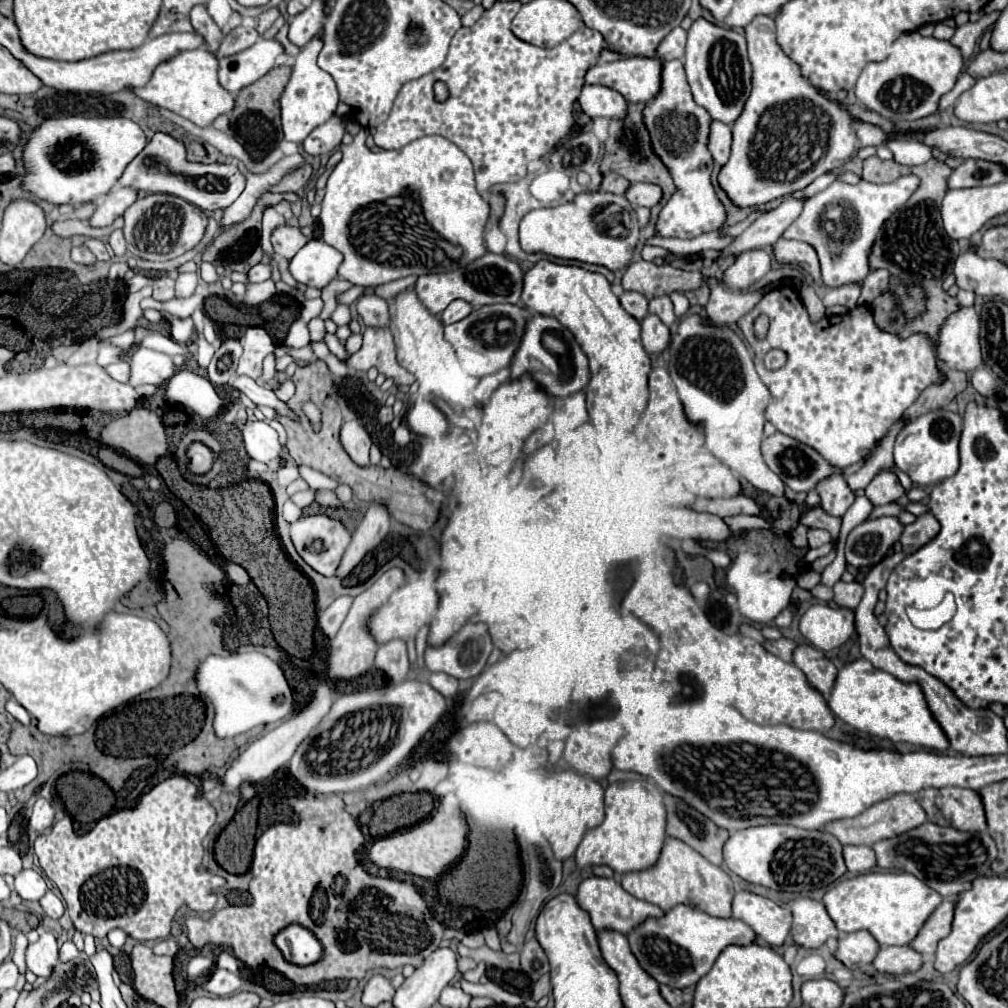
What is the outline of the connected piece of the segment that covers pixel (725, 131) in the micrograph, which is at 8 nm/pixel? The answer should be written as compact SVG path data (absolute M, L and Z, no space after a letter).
M723 122L711 124L711 136L709 136L709 150L713 154L713 160L719 166L725 166L731 154L731 128Z

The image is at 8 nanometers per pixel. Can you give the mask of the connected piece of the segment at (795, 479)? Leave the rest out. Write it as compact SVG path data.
M775 432L773 436L763 440L763 458L765 458L767 466L785 482L785 486L789 486L795 492L809 492L825 478L829 478L833 474L843 474L841 468L829 464L817 450L813 450L811 446L807 446L795 438L783 436L781 432Z

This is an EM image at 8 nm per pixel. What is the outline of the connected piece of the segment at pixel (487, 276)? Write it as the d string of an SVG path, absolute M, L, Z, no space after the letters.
M487 252L465 268L457 268L453 272L443 272L443 274L419 276L415 284L415 292L421 298L421 302L429 308L429 312L435 316L439 316L451 302L459 298L469 302L475 308L489 306L489 304L505 304L505 302L519 304L523 292L523 270L515 260Z

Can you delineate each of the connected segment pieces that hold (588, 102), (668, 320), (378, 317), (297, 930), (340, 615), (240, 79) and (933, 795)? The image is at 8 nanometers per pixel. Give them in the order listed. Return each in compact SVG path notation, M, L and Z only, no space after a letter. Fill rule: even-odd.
M583 86L579 104L581 110L591 118L601 116L601 118L625 120L629 116L627 100L607 86Z
M659 296L659 298L653 298L653 300L649 302L649 312L651 312L651 314L657 314L657 316L663 320L663 324L667 324L667 326L671 326L671 324L675 322L673 304L671 304L669 296Z
M375 292L363 294L357 300L357 312L363 318L365 326L389 326L387 302L383 298L379 298Z
M291 924L287 928L283 928L277 936L275 936L275 946L281 950L283 958L291 964L297 966L309 966L321 960L321 944L319 940L315 940L315 936L299 926L299 924Z
M339 596L339 598L319 616L317 624L319 624L319 628L323 630L323 634L325 634L329 640L337 634L337 630L339 630L341 624L343 624L343 620L347 618L347 612L349 612L349 608L351 608L351 602L353 602L351 596Z
M259 38L251 48L219 58L219 84L235 96L241 88L263 78L279 54L283 54L283 48L277 40Z
M927 788L917 794L927 820L939 826L951 826L961 832L985 832L985 812L981 798L969 788Z

